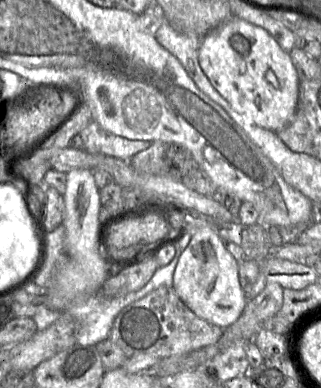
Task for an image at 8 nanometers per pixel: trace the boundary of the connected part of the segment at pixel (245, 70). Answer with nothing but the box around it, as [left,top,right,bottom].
[199,18,300,132]

